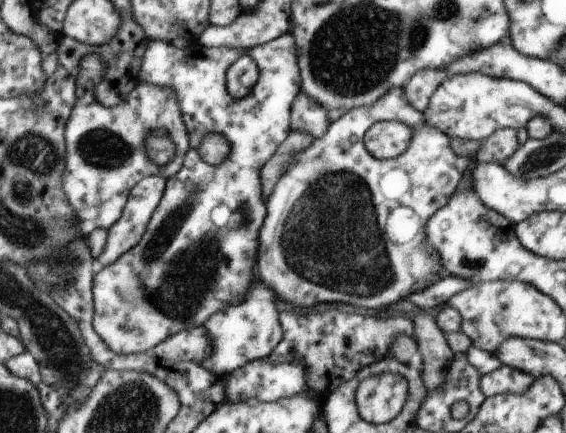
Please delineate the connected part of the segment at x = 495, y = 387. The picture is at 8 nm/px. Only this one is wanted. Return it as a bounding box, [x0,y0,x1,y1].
[480,364,534,398]

